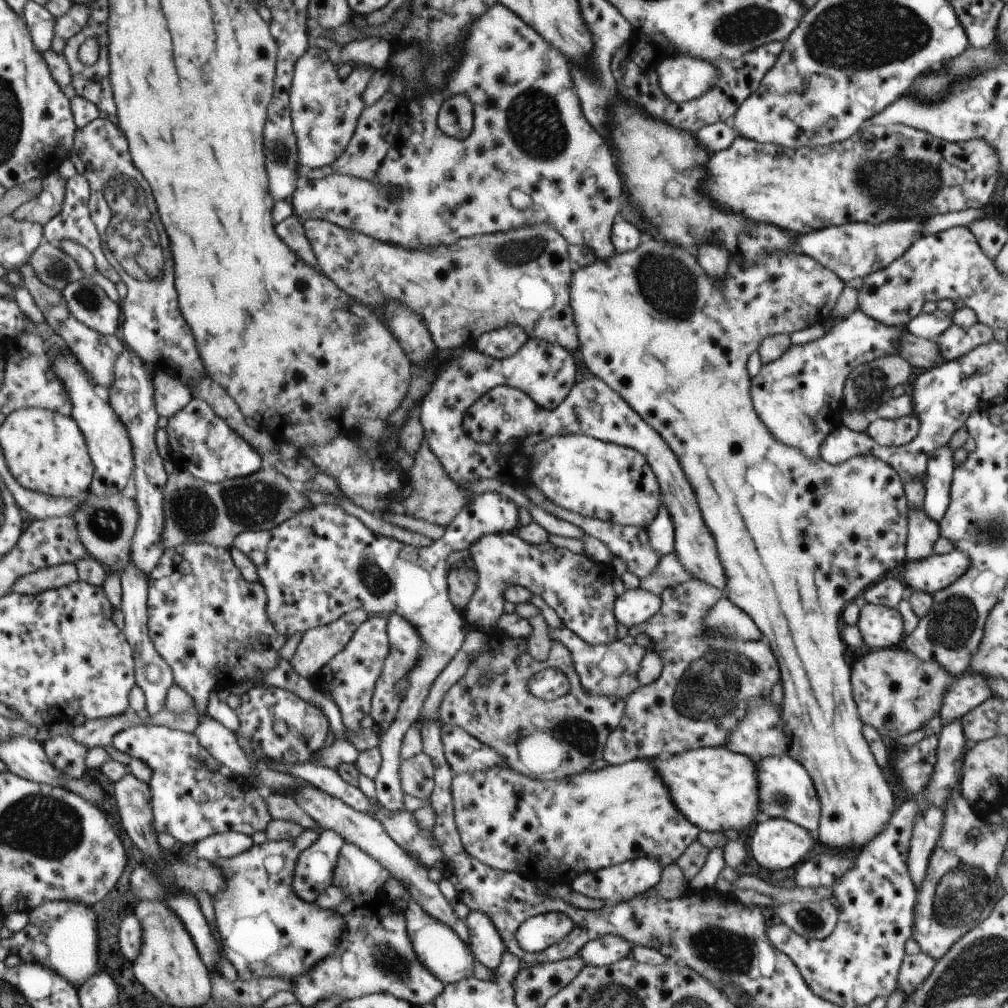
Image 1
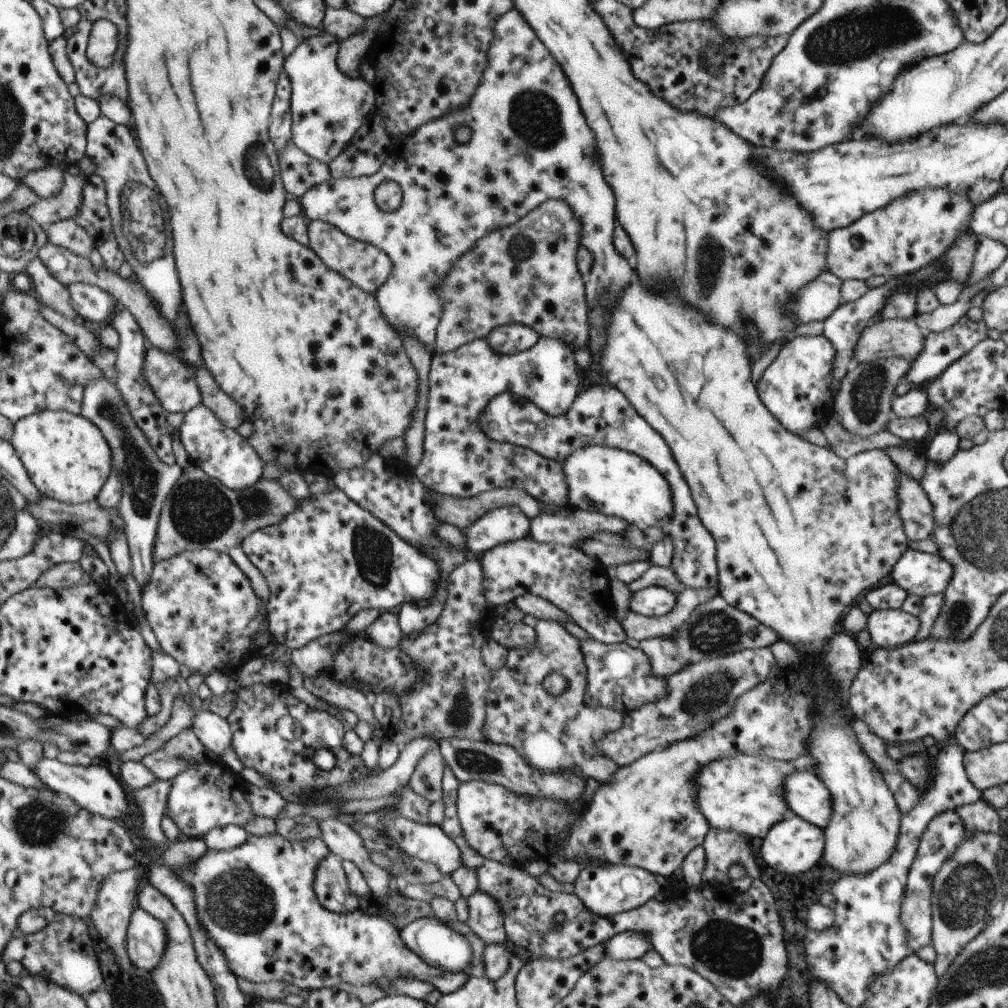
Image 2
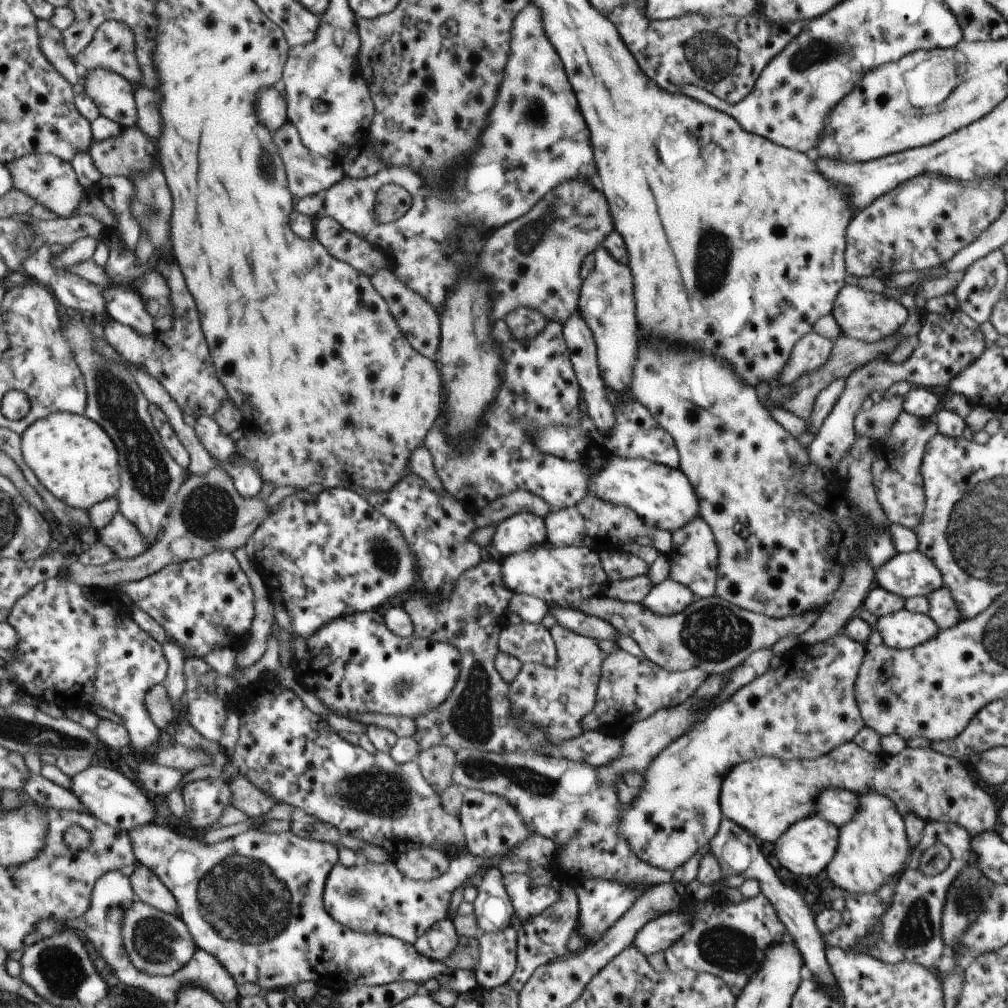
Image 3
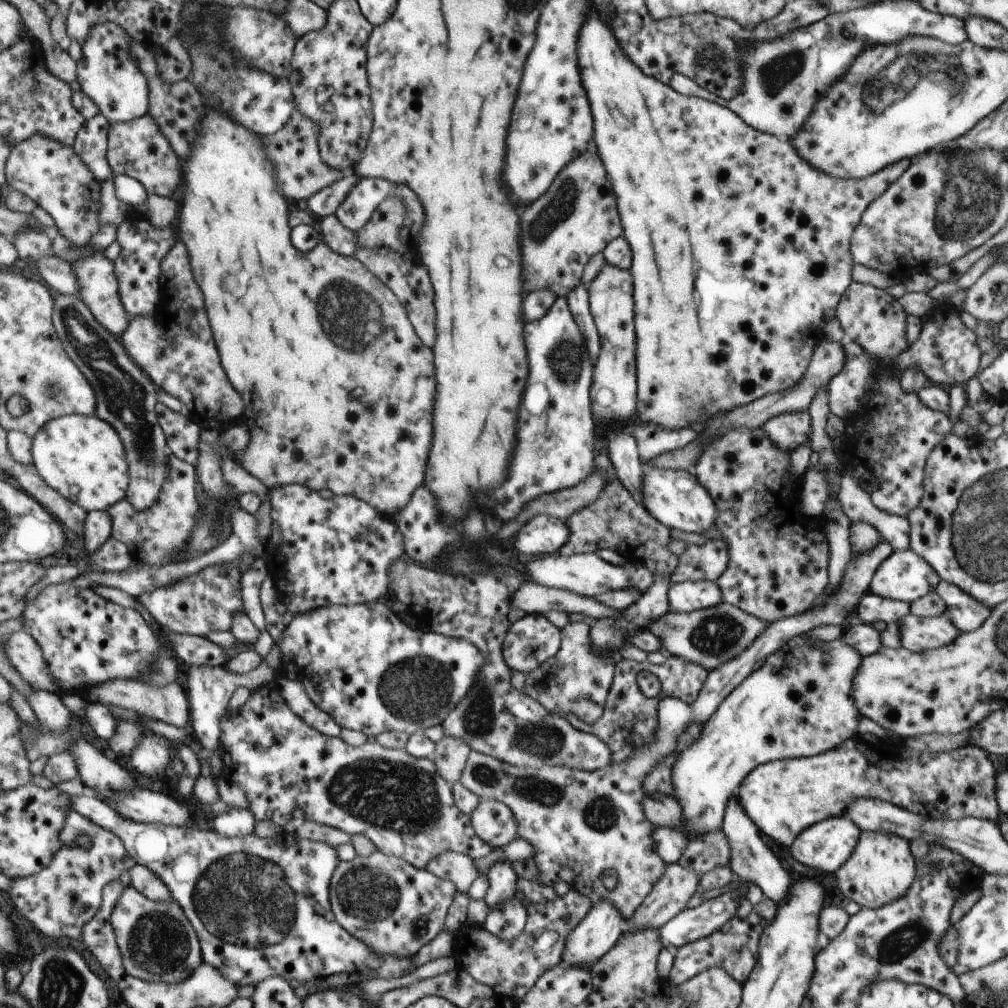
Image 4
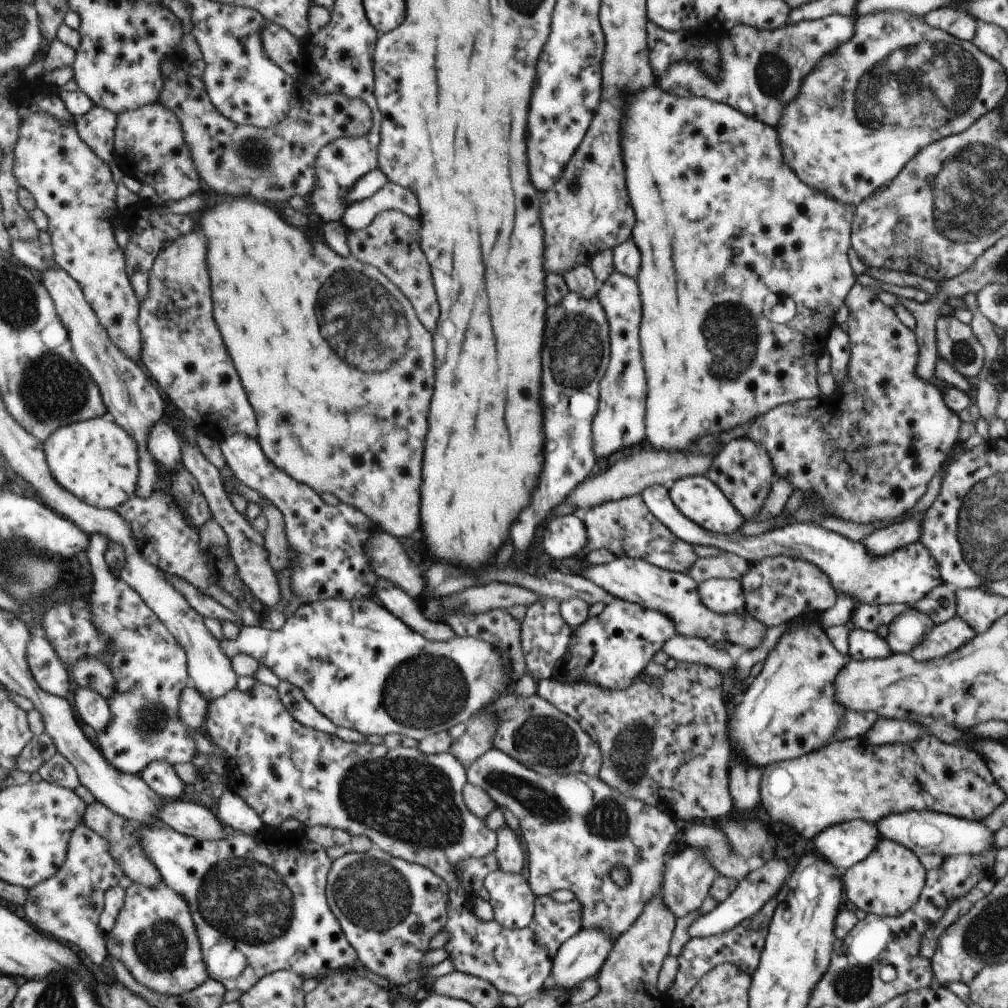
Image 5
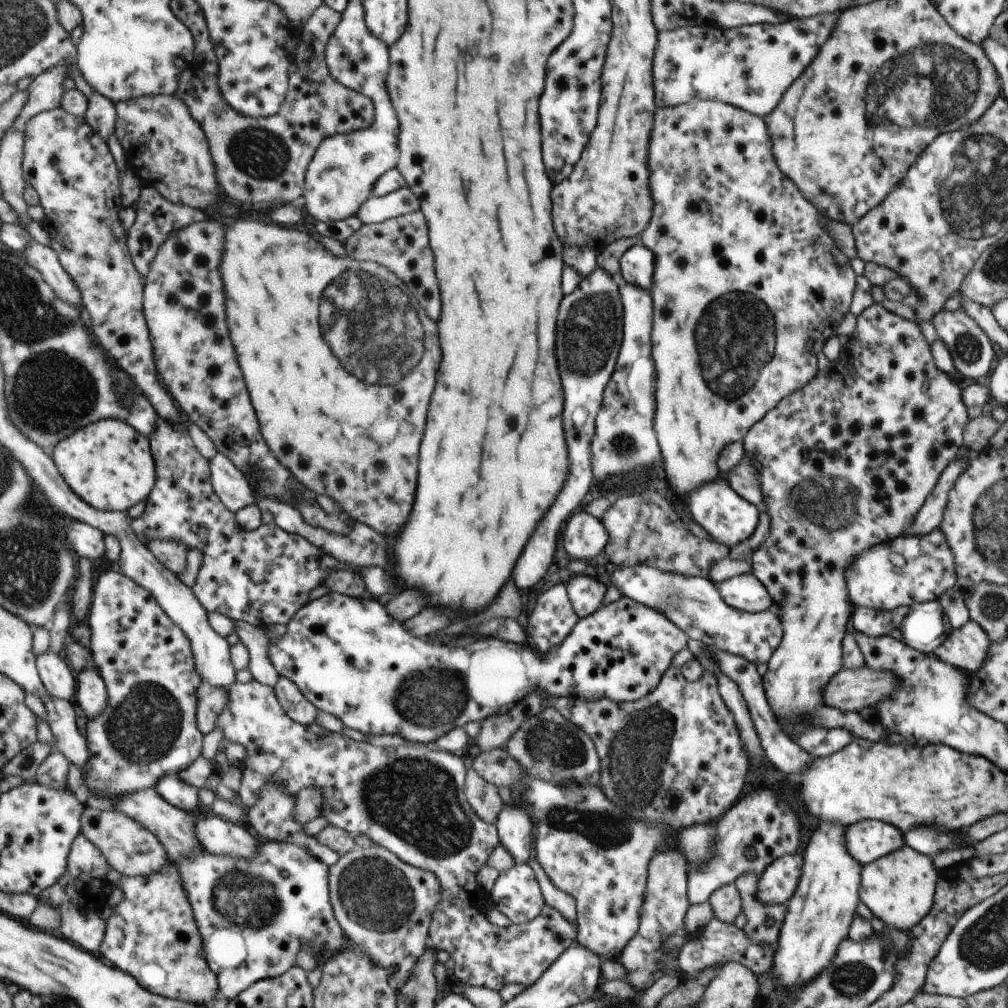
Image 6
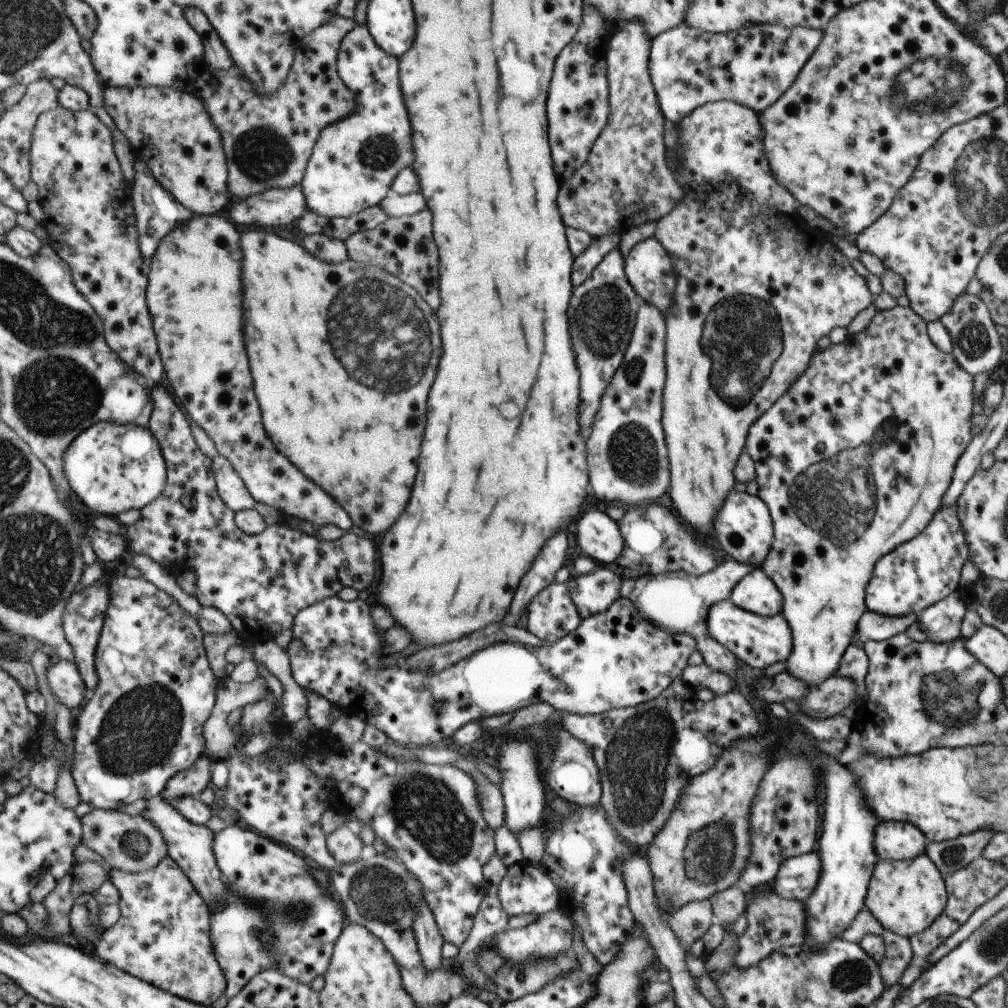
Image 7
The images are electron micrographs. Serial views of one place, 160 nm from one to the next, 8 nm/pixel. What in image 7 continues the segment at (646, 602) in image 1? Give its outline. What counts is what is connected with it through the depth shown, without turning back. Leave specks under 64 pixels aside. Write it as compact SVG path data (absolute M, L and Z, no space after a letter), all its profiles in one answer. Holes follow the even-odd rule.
M759 567L749 571L731 589L728 598L736 607L770 617L782 612L782 593Z

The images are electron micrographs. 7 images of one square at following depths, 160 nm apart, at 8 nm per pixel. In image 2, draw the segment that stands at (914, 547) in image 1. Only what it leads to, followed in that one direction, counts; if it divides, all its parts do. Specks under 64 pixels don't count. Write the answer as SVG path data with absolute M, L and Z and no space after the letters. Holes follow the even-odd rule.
M900 474L898 486L898 514L901 527L911 542L921 542L930 538L936 529L934 506L929 496L907 474Z

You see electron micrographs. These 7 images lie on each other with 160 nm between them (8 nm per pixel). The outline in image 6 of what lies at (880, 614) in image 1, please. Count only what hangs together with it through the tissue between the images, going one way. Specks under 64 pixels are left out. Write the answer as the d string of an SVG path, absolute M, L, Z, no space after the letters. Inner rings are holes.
M969 620L958 629L953 629L933 653L951 666L974 673L982 669L992 642L978 623Z

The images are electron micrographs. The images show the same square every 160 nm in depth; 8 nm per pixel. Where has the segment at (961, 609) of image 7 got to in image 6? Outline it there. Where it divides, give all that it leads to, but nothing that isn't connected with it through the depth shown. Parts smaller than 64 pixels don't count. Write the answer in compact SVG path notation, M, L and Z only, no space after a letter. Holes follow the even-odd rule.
M937 601L917 603L909 607L909 612L903 617L898 628L902 634L902 639L907 646L918 650L920 653L933 653L934 650L943 644L943 641L950 636L953 630L944 618L943 609Z

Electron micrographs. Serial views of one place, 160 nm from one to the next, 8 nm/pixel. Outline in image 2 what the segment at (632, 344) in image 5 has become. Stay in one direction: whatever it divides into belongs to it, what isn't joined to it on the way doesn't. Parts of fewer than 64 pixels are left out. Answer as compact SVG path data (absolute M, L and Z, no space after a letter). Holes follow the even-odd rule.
M507 10L506 14L501 14L499 18L495 18L495 24L493 24L493 38L489 42L489 48L487 48L487 68L483 70L483 82L479 82L479 90L475 90L475 98L471 98L471 102L467 104L467 108L459 110L459 112L451 112L451 114L443 114L442 118L435 118L435 121L425 122L422 126L414 131L414 134L409 134L407 138L403 140L397 140L393 142L393 150L391 156L385 162L385 165L377 172L377 174L361 176L360 178L332 178L323 182L318 186L313 186L301 201L303 206L303 214L309 221L323 220L329 222L334 226L337 226L344 234L350 235L351 238L358 239L362 242L367 242L378 247L380 250L386 252L391 258L391 263L394 264L394 270L389 278L389 281L378 291L376 294L379 300L379 306L382 307L383 316L387 318L387 322L391 324L391 327L398 333L399 338L403 336L407 338L417 338L419 342L427 346L427 350L431 351L434 355L435 345L437 340L438 326L441 324L442 317L442 300L439 298L439 282L443 281L443 278L447 277L450 270L454 267L454 263L458 261L461 254L466 253L467 250L474 246L474 243L479 238L486 236L488 233L494 232L498 229L503 229L507 226L514 225L519 221L519 218L525 217L528 213L535 209L535 206L542 205L543 202L551 200L563 200L570 207L570 210L574 214L574 218L581 224L581 245L585 248L592 257L591 269L585 282L585 296L586 303L589 308L589 324L590 324L590 345L588 352L591 357L597 361L601 356L601 350L603 350L603 338L605 338L605 330L607 329L607 320L609 320L609 304L613 304L621 294L623 290L631 284L631 282L637 282L637 276L635 272L629 268L627 260L621 258L619 253L613 244L611 244L611 232L613 232L613 226L615 226L615 196L614 192L611 192L611 186L605 184L605 178L599 170L599 158L597 158L597 152L595 152L595 140L593 140L593 134L591 130L587 128L585 124L585 118L579 110L579 104L577 104L577 98L575 94L571 92L571 86L565 77L565 74L561 71L557 60L551 56L551 54L545 49L545 46L537 39L537 36L531 31L531 28L527 25L525 19L521 18L517 10ZM457 128L469 128L471 130L471 142L467 144L457 144L455 142L453 132ZM385 181L393 181L402 190L402 202L399 202L399 206L395 210L383 211L376 202L376 194L378 187Z

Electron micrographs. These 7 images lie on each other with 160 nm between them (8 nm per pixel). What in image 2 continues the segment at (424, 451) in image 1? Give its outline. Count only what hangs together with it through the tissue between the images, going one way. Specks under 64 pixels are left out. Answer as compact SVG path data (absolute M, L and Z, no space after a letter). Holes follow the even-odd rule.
M516 487L493 488L487 492L479 492L470 498L445 496L430 489L429 494L431 494L429 504L435 514L433 518L459 530L469 528L483 514L499 506L518 507L529 520L540 514L539 504L527 492Z

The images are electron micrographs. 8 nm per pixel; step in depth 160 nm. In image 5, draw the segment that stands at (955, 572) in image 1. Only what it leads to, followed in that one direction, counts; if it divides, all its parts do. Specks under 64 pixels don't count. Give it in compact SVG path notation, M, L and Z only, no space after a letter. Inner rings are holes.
M661 485L647 487L640 492L641 498L649 512L673 534L687 542L699 546L715 546L727 553L739 555L747 561L758 561L762 558L786 556L803 559L813 563L819 570L825 572L830 585L842 595L850 596L856 604L888 605L903 603L914 606L926 596L935 586L942 584L938 563L921 541L915 541L898 548L888 555L868 553L860 541L847 539L838 533L828 531L820 525L811 522L789 522L781 528L773 528L760 535L744 536L741 533L730 535L712 533L689 520L671 502L668 490Z

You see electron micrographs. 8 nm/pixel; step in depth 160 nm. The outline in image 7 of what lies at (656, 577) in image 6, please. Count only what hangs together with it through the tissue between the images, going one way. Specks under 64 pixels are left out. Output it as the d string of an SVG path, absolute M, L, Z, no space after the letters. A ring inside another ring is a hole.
M729 599L709 607L706 627L717 642L730 650L741 662L753 668L764 669L775 662L785 662L793 649L793 633L781 614L763 617L736 607Z

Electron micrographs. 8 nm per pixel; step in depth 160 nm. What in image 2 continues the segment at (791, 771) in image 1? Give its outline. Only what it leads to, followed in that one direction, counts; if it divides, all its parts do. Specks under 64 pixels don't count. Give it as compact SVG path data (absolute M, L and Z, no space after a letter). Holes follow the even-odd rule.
M795 770L787 774L783 791L789 813L825 828L833 816L833 799L825 784L815 773Z

